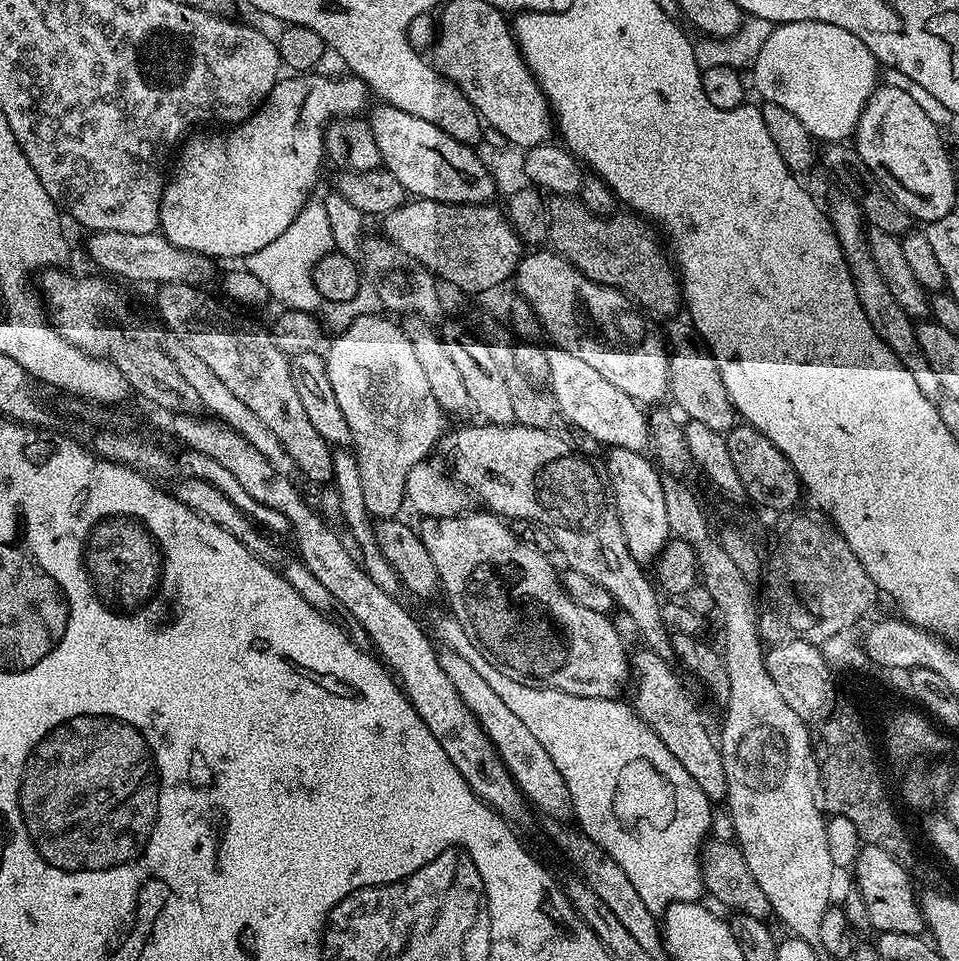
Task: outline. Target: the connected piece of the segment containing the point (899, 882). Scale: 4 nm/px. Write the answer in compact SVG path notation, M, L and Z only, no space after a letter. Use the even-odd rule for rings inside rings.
M864 844L854 865L856 872L855 887L862 902L866 902L866 914L872 928L877 933L901 932L915 936L925 931L924 915L920 909L917 889L912 889L912 880L908 877L909 869L895 860L882 846Z

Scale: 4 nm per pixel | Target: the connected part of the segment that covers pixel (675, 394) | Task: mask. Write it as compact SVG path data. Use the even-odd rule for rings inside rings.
M676 319L667 321L669 324L668 332L666 331L668 365L670 366L668 379L670 400L673 400L685 412L688 420L703 422L705 426L710 426L710 430L718 430L726 434L731 428L736 427L738 417L736 408L730 400L730 394L726 392L726 382L722 382L720 367L716 365L716 357L697 343L698 336L691 323Z

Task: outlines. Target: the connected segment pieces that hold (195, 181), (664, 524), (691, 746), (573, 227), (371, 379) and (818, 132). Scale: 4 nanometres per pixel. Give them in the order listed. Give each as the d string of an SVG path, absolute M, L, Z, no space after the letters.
M292 74L287 78L281 78L270 90L270 94L264 103L238 125L229 127L220 132L204 132L201 136L192 134L187 137L179 145L178 155L175 157L176 169L171 169L170 175L167 177L164 192L160 195L160 226L159 231L170 242L174 242L174 246L178 246L182 250L190 250L197 252L203 256L210 256L217 261L232 260L249 256L254 250L260 250L262 246L266 246L266 242L272 242L290 224L294 222L294 218L308 203L313 195L312 187L316 184L316 179L320 176L320 167L326 164L326 153L324 150L324 129L337 118L356 118L361 115L369 107L368 96L370 97L370 89L363 80L351 74L343 74L344 76L316 76L320 74Z
M608 448L606 454L608 454L606 467L612 483L612 497L618 510L618 522L622 522L622 534L626 534L626 546L630 546L630 554L634 554L637 562L645 566L651 565L673 535L669 519L666 516L666 503L660 481L661 473L658 471L657 465L651 459L648 461L649 457L643 452Z
M647 650L633 655L630 660L630 668L640 677L636 680L636 693L630 697L630 703L636 712L662 738L666 750L686 766L686 774L702 786L709 800L713 802L723 801L727 794L726 772L723 769L723 758L720 753L720 745L715 735L708 733L700 712L696 709L696 700L684 689L684 684L672 673L673 665L662 659L658 654Z
M553 195L547 201L547 206L548 240L551 247L565 260L569 260L586 278L605 284L607 288L617 288L628 297L629 301L635 302L641 309L649 313L661 312L664 318L671 317L675 313L672 311L676 307L678 309L681 307L682 293L677 269L662 244L662 249L660 249L659 242L654 237L648 236L647 230L644 229L645 221L641 217L635 214L627 214L628 216L615 214L604 219L591 213L579 199L571 196Z
M357 315L347 328L339 333L340 336L326 351L326 359L328 361L328 373L330 374L330 386L334 386L334 398L338 398L338 406L342 406L342 414L346 414L346 422L352 431L351 447L357 457L364 458L368 452L368 468L366 464L366 491L368 501L368 512L372 518L396 518L401 515L400 507L405 507L406 499L404 492L404 483L411 467L416 463L427 461L437 447L438 441L442 435L442 427L440 428L440 419L442 413L438 402L434 402L434 394L430 394L430 385L422 371L422 365L418 362L418 357L414 354L414 346L410 346L410 340L406 338L403 327L399 323L396 324L387 315L384 316L360 316Z
M803 20L802 22L790 22L789 24L777 24L772 29L772 33L766 42L762 45L762 50L758 52L758 56L751 64L750 74L752 80L756 83L756 92L761 96L761 101L783 106L784 109L790 110L790 114L794 114L794 118L798 118L798 122L802 122L802 126L806 126L806 130L810 130L810 134L820 142L844 142L855 133L856 123L862 114L862 110L866 106L866 102L872 97L872 91L878 87L878 62L874 58L874 54L866 46L866 42L862 42L862 38L854 38L854 34L850 34L850 30L842 30L842 26L834 26L826 22L814 22L813 20Z

